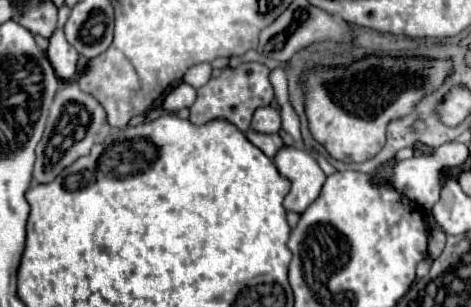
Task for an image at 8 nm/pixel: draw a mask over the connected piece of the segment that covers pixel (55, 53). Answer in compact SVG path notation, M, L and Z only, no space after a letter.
M60 28L52 34L52 38L48 42L50 42L50 46L48 46L46 54L48 54L48 60L50 60L56 76L62 80L70 80L78 70L80 54L66 42L64 32Z

